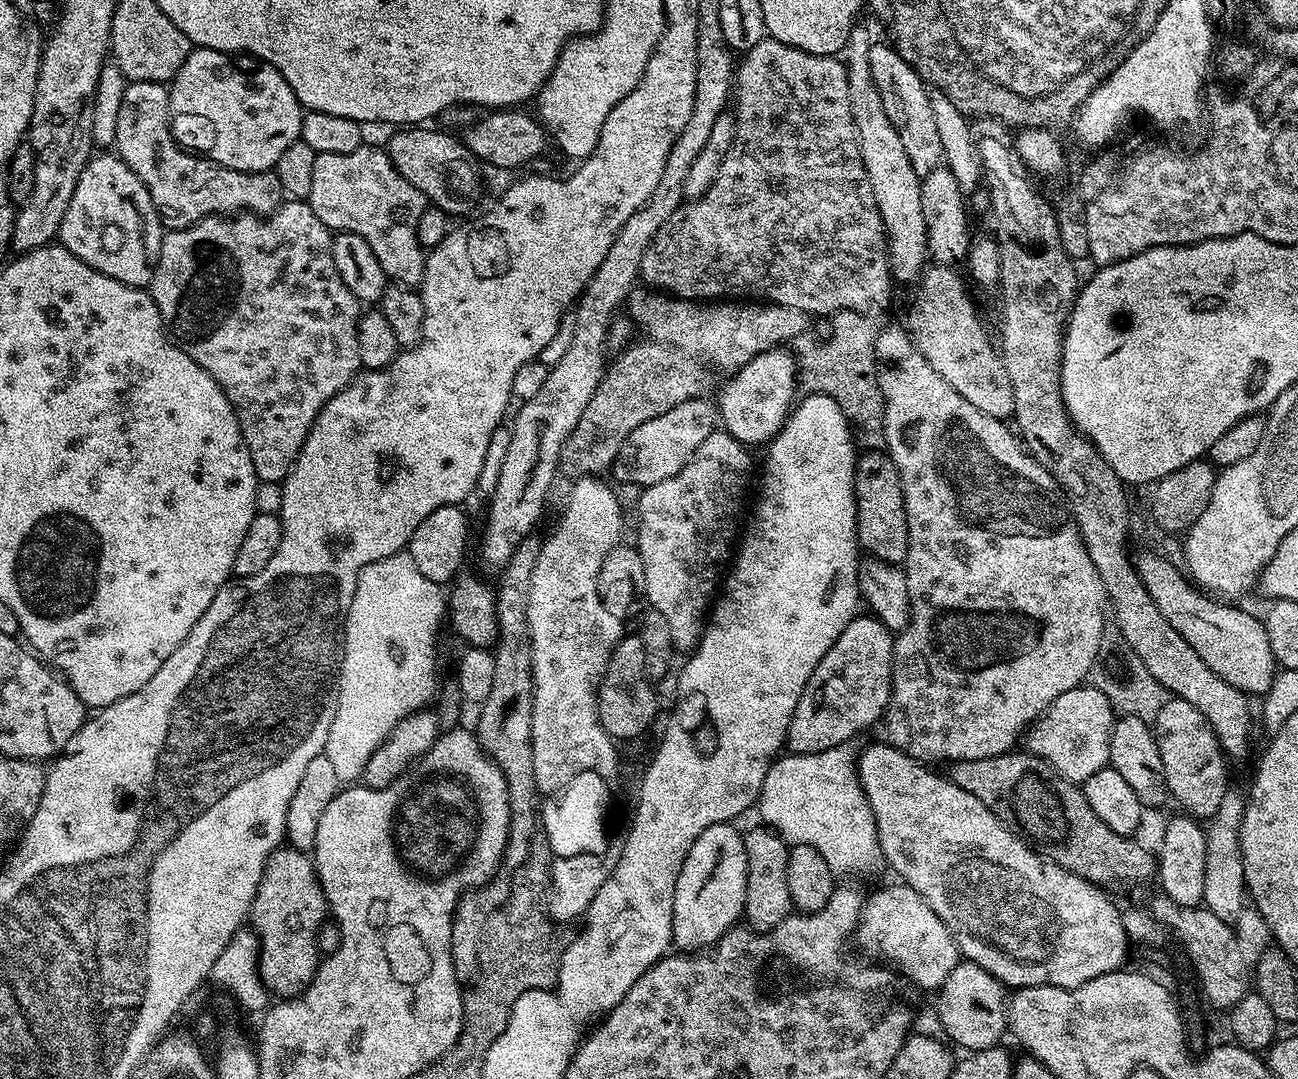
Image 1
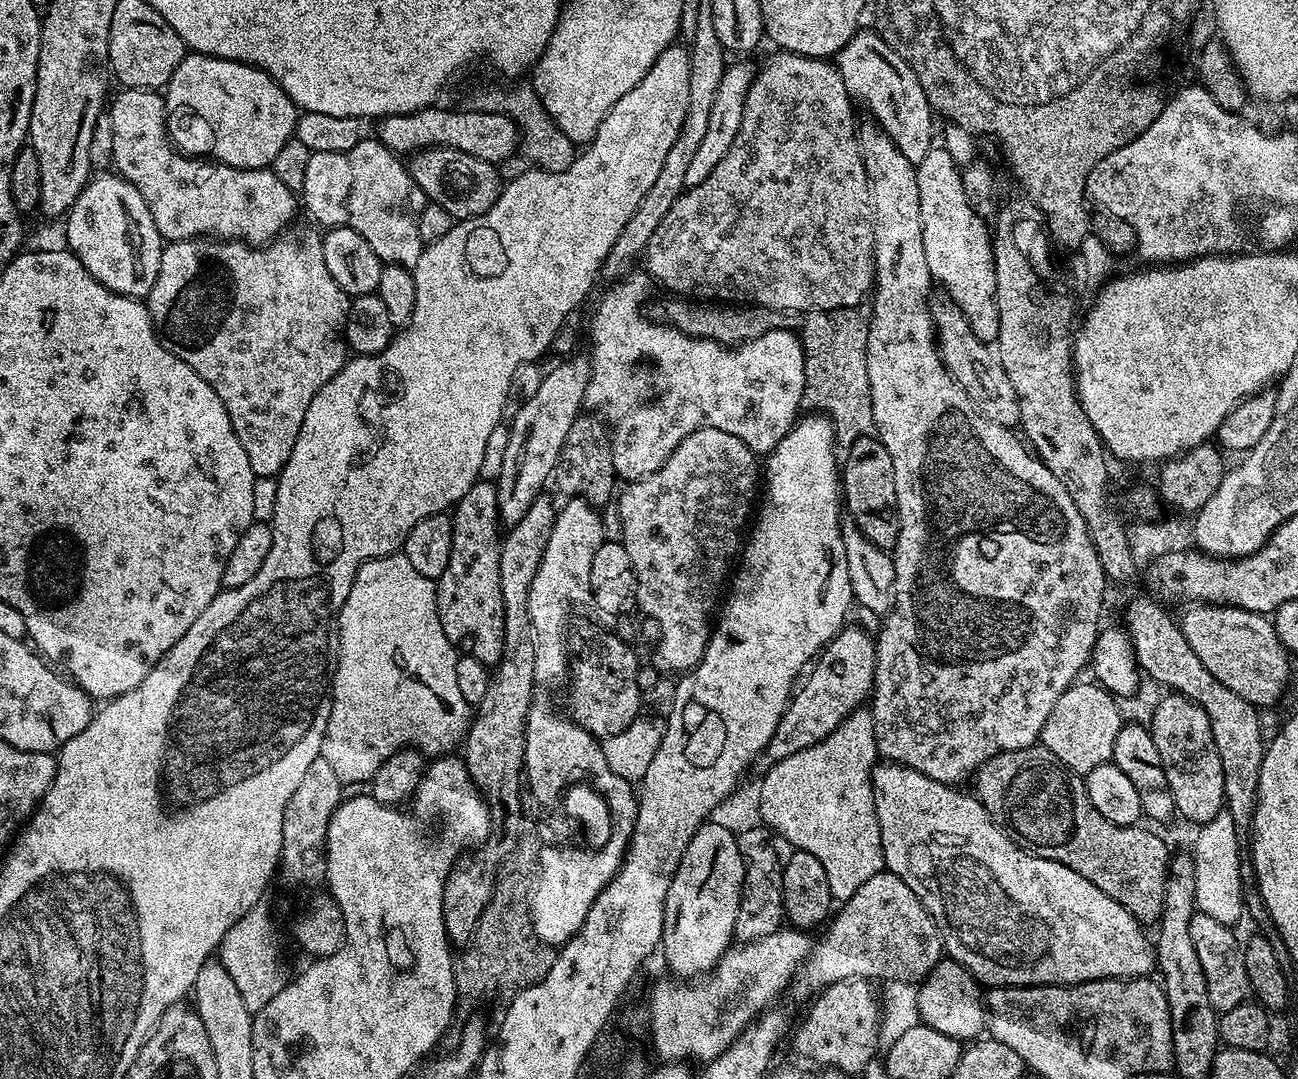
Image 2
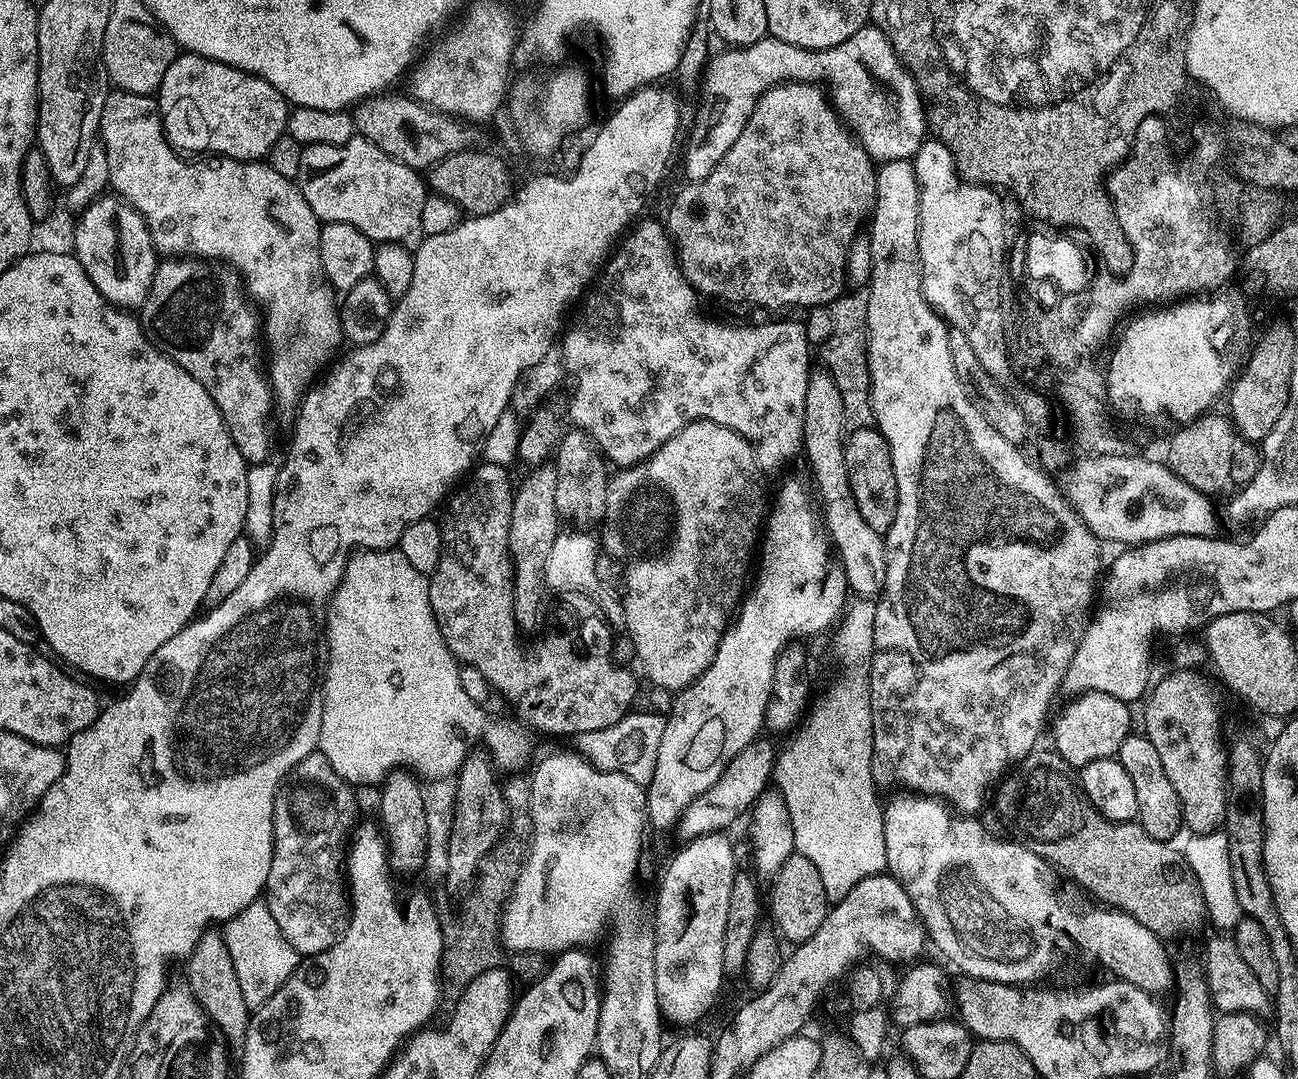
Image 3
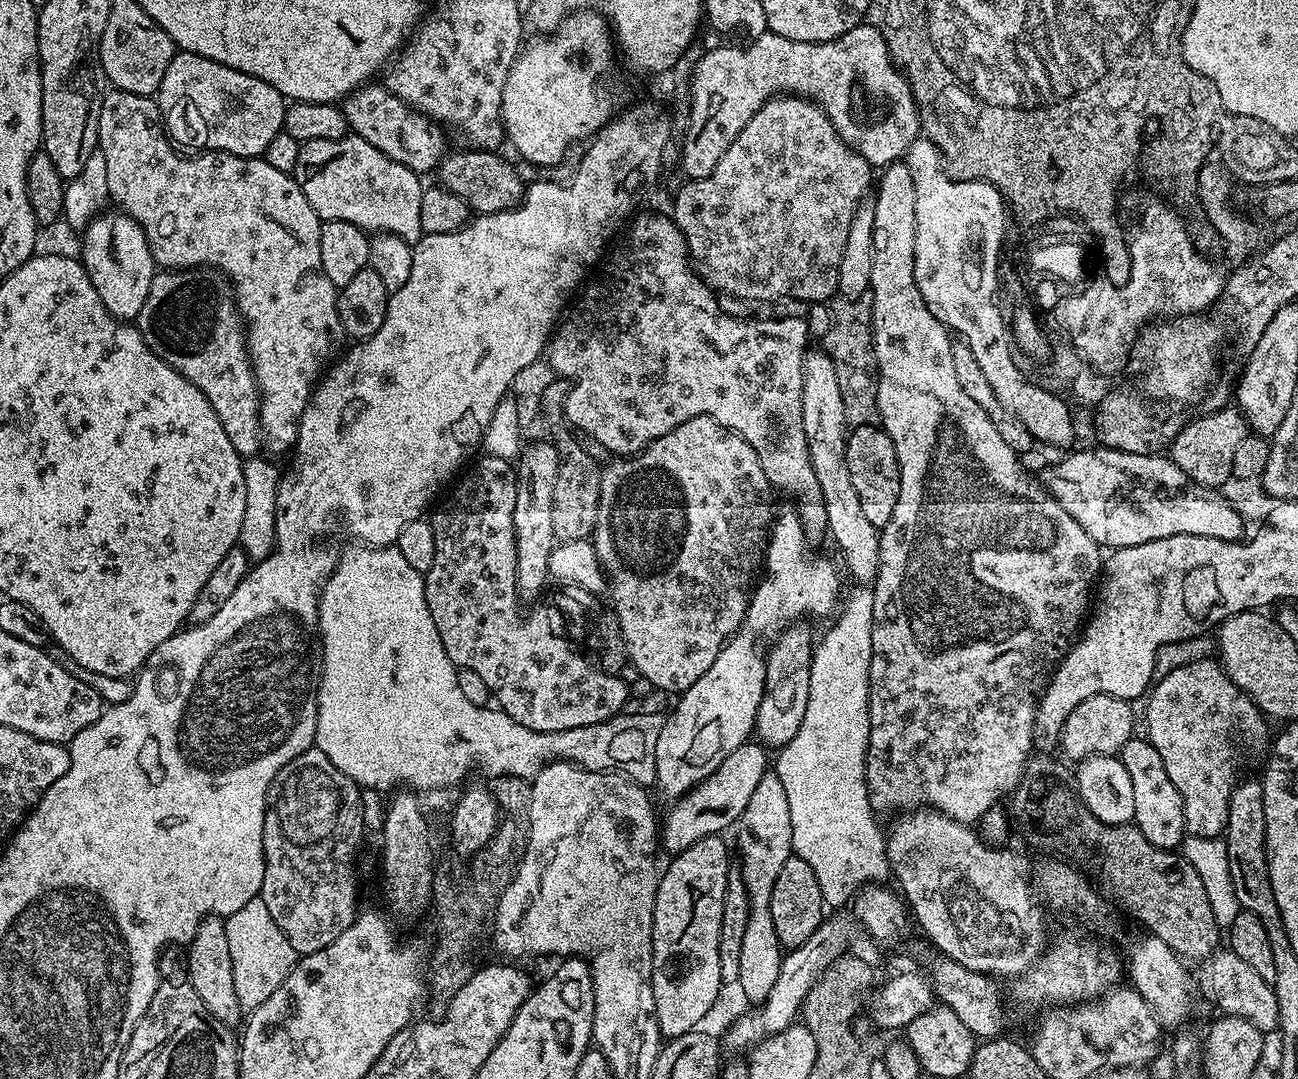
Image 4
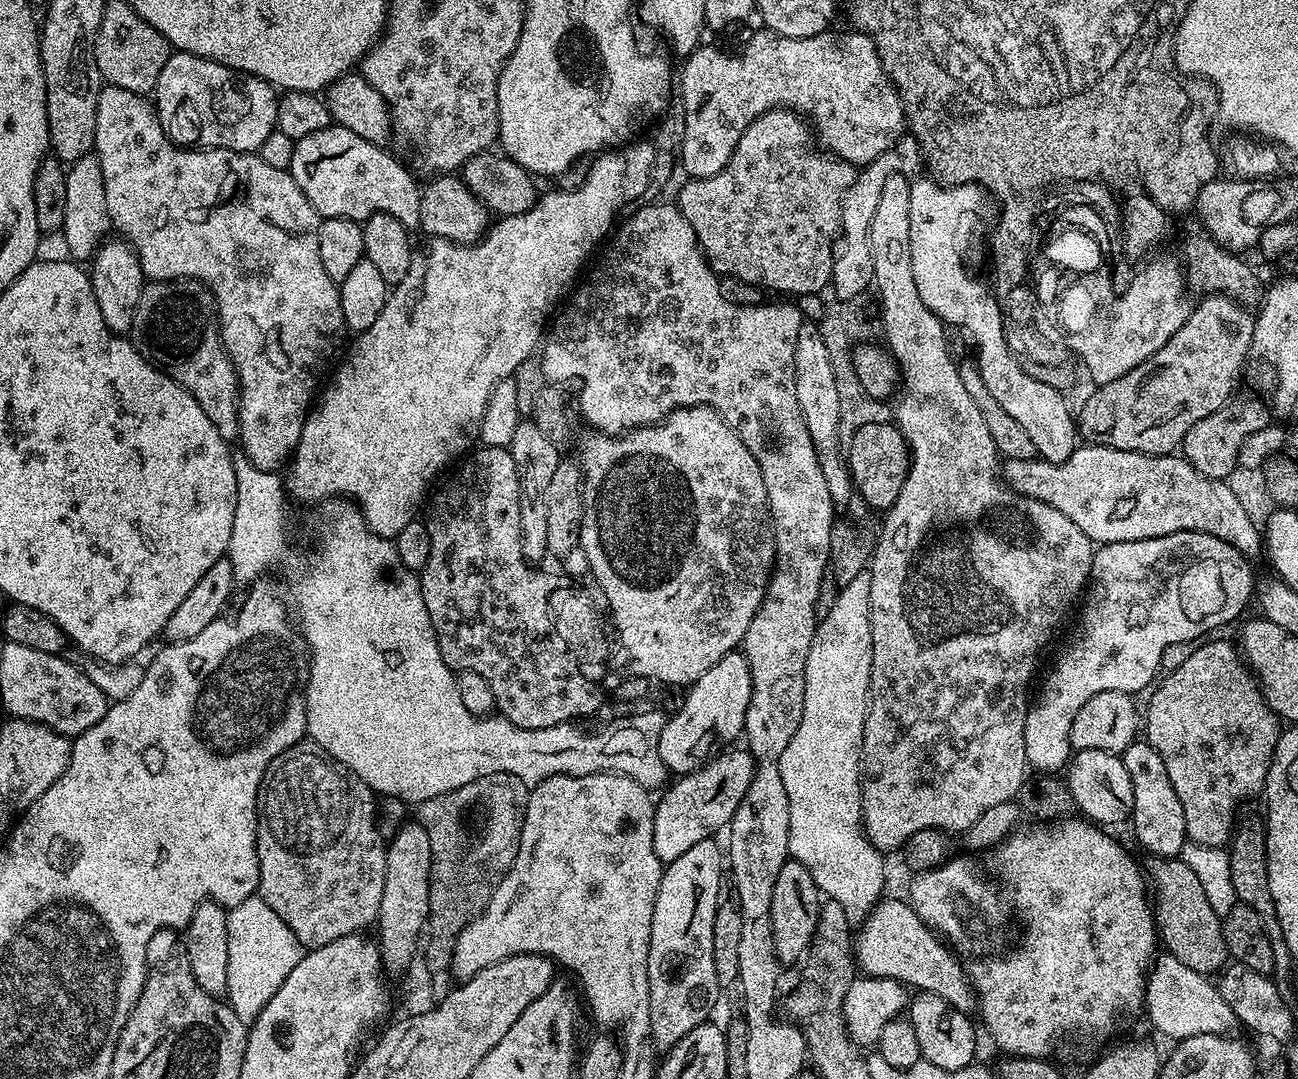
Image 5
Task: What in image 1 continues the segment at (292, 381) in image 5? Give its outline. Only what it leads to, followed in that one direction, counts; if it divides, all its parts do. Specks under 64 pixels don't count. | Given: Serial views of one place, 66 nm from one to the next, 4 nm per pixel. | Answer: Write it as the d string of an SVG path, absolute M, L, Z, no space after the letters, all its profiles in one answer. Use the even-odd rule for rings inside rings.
M131 81L122 94L122 107L118 110L118 134L114 145L115 155L120 157L134 174L146 186L150 198L154 202L156 212L160 215L161 225L165 229L189 228L208 216L228 216L241 210L251 210L258 216L270 216L280 207L285 199L282 182L278 182L275 171L243 172L230 170L221 164L213 164L211 160L191 151L185 150L176 143L172 136L172 126L168 111L170 110L169 89L158 82Z

